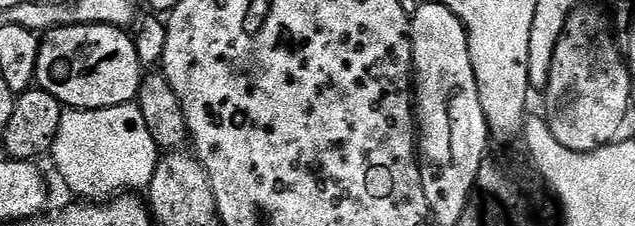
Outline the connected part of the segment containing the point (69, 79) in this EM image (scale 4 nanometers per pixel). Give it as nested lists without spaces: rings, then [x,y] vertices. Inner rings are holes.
[[[66,25],[43,33],[38,50],[36,84],[60,100],[65,109],[96,109],[131,104],[139,97],[142,65],[135,39],[123,27],[114,25]]]

